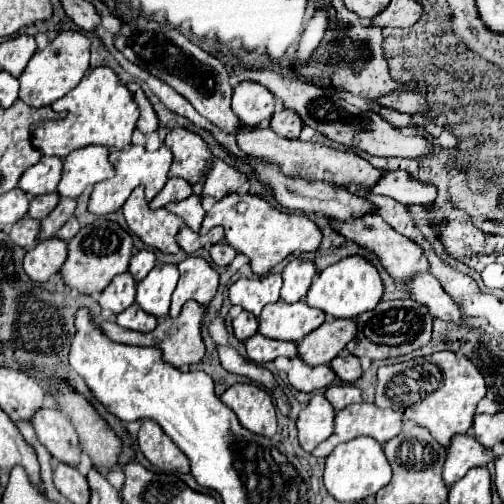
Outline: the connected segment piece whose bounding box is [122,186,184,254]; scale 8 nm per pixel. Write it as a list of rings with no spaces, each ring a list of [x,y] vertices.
[[[138,186],[122,206],[128,228],[152,248],[164,254],[176,254],[180,246],[176,244],[176,234],[182,228],[182,220],[172,216],[166,208],[150,210],[144,198],[144,186]]]

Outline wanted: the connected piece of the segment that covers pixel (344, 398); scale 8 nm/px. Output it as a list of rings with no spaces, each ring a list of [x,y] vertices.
[[[340,384],[340,386],[330,386],[324,394],[328,398],[328,402],[336,408],[336,410],[342,410],[346,408],[348,404],[361,403],[362,395],[361,391],[350,384]]]

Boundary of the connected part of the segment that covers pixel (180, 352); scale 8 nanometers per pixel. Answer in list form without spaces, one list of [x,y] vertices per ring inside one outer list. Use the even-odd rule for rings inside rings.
[[[186,302],[180,310],[180,314],[176,318],[166,318],[162,322],[158,322],[156,330],[150,332],[150,334],[140,334],[140,332],[134,332],[134,330],[126,330],[126,328],[120,328],[116,322],[100,322],[100,330],[114,342],[120,342],[120,344],[132,344],[132,346],[156,346],[162,350],[162,356],[164,356],[164,362],[172,364],[174,368],[184,368],[184,366],[190,366],[190,364],[198,364],[202,358],[204,358],[204,342],[202,342],[202,336],[200,336],[200,322],[204,318],[204,306],[198,304],[198,302]]]

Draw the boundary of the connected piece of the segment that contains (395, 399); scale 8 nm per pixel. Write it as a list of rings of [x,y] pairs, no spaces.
[[[448,350],[390,364],[390,382],[384,384],[384,388],[388,400],[384,408],[392,408],[406,420],[428,428],[440,446],[448,446],[454,434],[466,434],[470,430],[476,404],[486,396],[486,384],[476,366],[466,356]]]

